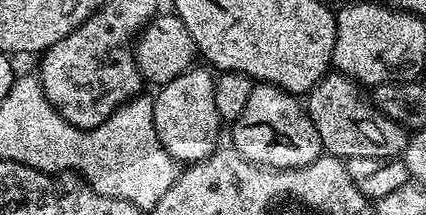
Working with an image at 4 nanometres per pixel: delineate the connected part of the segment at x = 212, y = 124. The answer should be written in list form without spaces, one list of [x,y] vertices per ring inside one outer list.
[[[196,65],[181,73],[181,77],[173,77],[173,81],[162,84],[158,88],[159,96],[154,96],[151,108],[159,143],[172,159],[183,165],[207,159],[216,151],[218,143],[215,142],[219,139],[221,120],[217,105],[213,105],[215,75],[206,66],[202,66]]]

